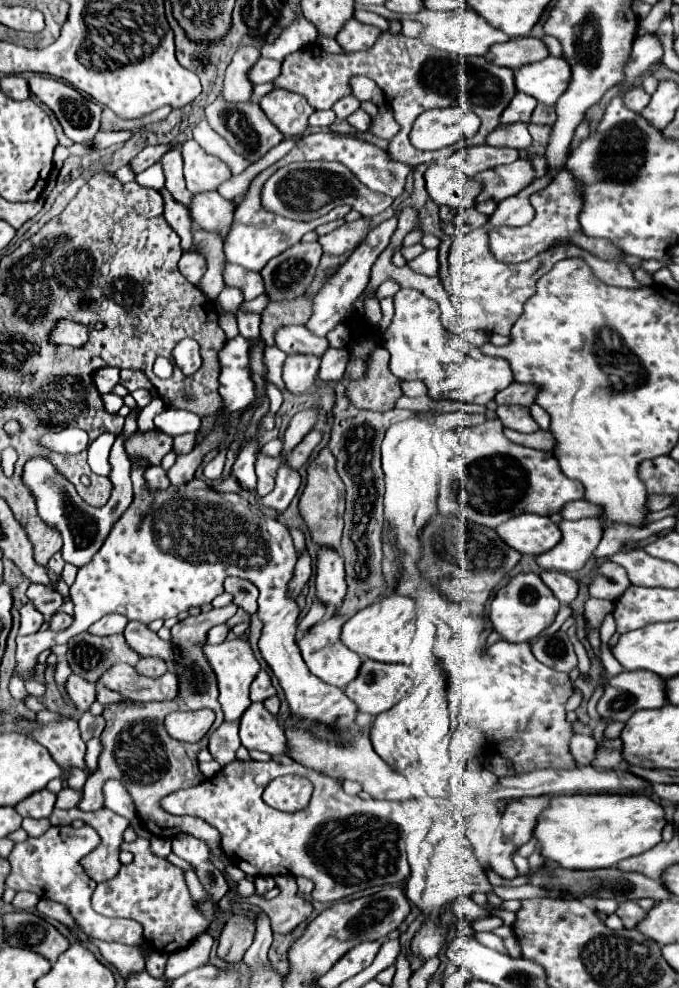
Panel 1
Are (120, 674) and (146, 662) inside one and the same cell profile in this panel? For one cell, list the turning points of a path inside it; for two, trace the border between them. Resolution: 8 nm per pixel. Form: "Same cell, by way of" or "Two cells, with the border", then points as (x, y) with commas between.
Two cells, with the border (135, 668), (139, 675), (153, 679), (158, 679), (171, 669)

